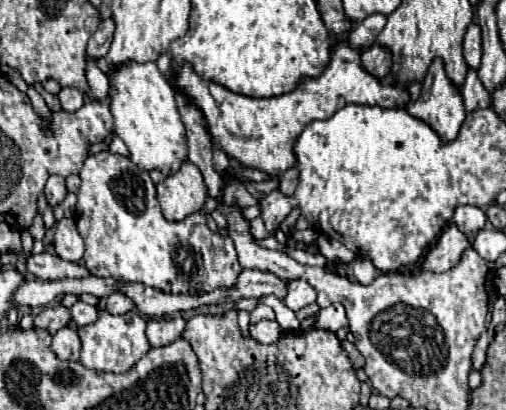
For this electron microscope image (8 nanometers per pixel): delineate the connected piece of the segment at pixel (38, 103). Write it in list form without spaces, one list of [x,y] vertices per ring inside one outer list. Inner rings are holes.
[[[30,87],[30,89],[28,89],[28,97],[30,97],[32,107],[34,107],[34,111],[38,113],[38,117],[42,117],[44,121],[52,121],[52,113],[50,113],[50,109],[48,109],[46,101],[40,97],[40,93],[38,93],[34,87]]]

